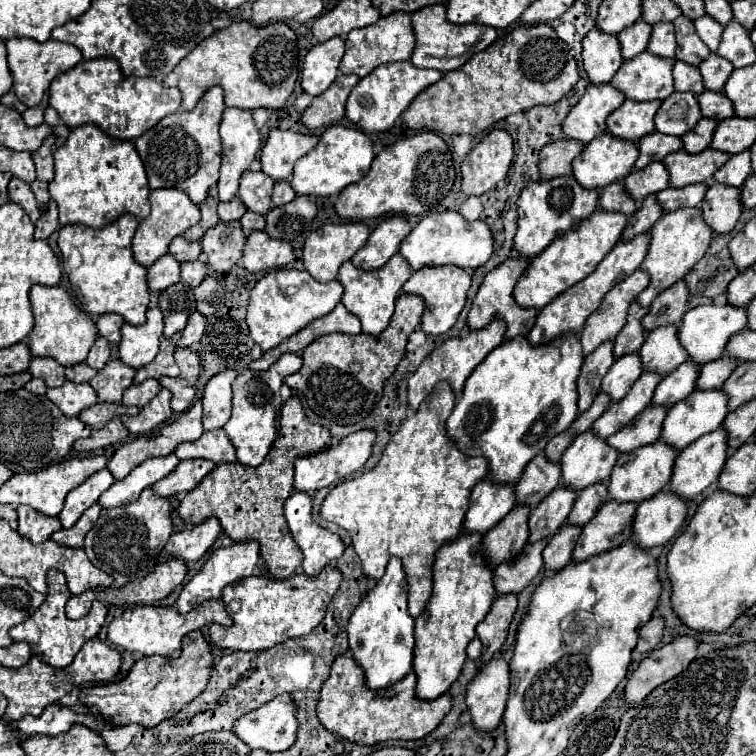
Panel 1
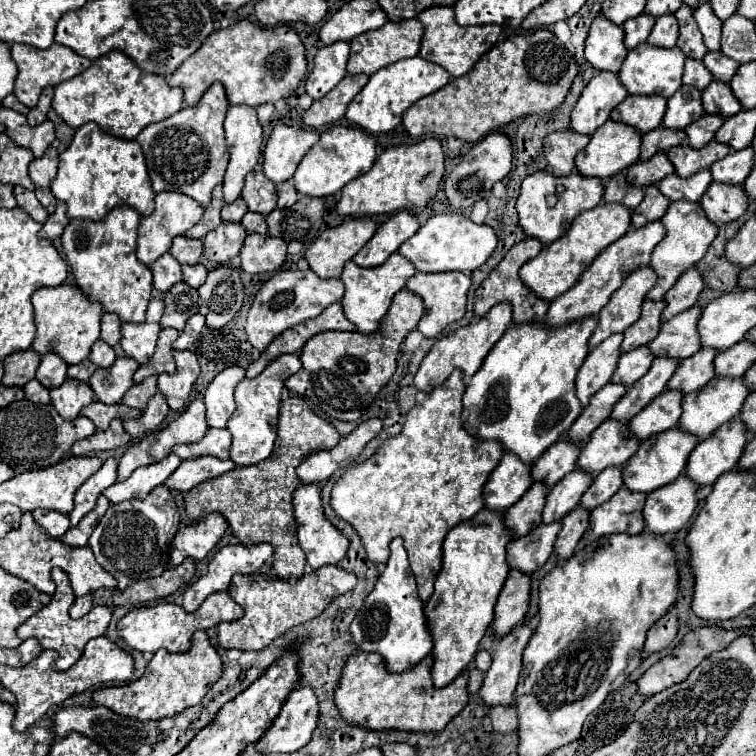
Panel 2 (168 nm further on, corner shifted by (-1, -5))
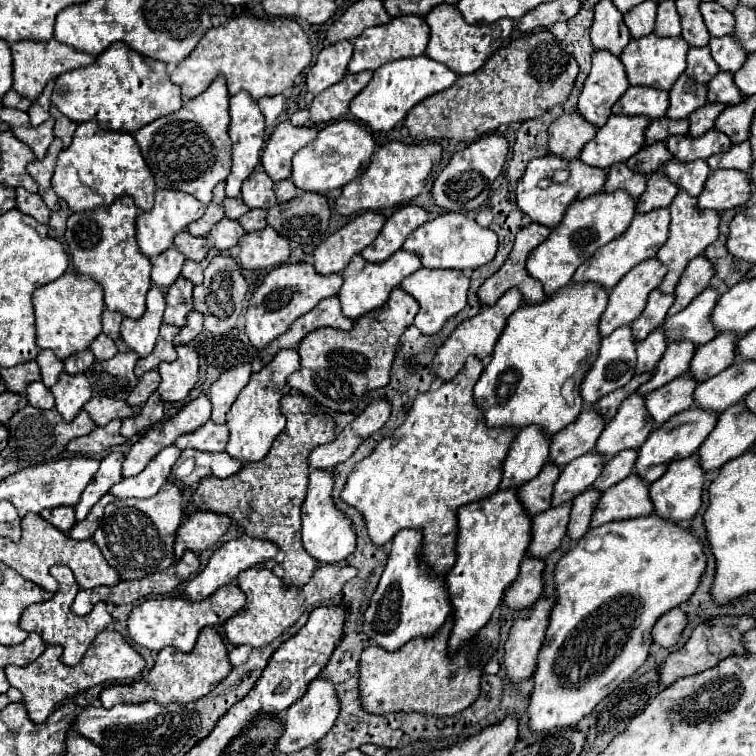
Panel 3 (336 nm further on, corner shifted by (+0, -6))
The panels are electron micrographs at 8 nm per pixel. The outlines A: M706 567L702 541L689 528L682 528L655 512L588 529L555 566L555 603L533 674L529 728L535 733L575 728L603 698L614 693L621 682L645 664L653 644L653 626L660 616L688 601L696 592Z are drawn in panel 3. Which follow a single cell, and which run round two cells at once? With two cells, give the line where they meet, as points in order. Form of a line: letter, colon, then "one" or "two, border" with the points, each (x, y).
A: one

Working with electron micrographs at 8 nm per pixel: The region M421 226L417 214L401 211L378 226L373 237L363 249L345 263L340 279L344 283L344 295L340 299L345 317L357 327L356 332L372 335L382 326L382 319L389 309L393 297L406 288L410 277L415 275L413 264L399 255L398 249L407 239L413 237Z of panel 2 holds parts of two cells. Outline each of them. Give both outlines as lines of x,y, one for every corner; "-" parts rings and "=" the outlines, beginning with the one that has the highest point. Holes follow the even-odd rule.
401,211
378,226
373,237
363,249
353,257
356,265
375,268
383,265
390,255
398,252
402,243
413,237
421,226
417,214
=
398,252
389,256
389,259
375,268
364,268
356,265
353,260
345,263
340,279
344,283
344,295
340,299
345,317
357,327
356,332
372,335
382,326
382,319
389,309
393,297
398,291
406,288
410,277
415,275
413,264
399,255

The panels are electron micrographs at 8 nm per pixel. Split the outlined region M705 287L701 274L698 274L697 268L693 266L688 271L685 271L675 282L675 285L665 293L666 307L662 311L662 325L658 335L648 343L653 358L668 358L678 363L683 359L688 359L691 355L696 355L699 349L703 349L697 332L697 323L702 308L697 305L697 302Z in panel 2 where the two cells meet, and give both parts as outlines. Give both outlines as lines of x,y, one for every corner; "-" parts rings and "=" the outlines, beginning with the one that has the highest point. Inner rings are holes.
695,266
690,267
679,277
675,285
665,293
666,307
662,311
661,322
666,323
666,321
683,313
686,309
696,306
698,297
705,287
697,268
=
696,305
662,323
658,335
648,343
653,358
668,358
678,363
703,349
697,332
700,313
702,308

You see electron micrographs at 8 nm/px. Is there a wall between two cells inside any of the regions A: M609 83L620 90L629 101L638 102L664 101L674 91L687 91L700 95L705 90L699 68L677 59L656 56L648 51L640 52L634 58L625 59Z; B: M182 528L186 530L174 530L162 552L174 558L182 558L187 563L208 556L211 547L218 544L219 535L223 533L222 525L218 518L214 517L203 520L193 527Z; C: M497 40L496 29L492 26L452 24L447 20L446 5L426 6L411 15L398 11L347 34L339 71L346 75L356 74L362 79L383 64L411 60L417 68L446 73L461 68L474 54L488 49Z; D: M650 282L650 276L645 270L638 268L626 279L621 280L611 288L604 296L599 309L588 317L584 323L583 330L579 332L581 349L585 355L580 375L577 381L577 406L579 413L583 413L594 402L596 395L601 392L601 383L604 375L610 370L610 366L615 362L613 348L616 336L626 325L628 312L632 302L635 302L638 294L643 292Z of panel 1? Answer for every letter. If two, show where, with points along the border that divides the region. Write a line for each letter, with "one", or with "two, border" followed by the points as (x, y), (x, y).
A: two, border (677, 60), (672, 66), (673, 88), (675, 90)
B: one
C: two, border (411, 15), (414, 46), (410, 59)
D: two, border (612, 341), (602, 342), (585, 355)

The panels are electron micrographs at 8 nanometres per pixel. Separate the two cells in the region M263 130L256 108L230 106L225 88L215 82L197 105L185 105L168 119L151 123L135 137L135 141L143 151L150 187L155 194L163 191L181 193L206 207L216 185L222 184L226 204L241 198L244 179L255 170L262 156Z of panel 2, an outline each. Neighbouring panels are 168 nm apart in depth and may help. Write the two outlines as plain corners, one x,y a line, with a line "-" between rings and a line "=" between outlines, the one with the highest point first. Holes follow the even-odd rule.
215,82
207,88
197,105
185,105
168,119
151,123
135,137
143,151
150,187
155,194
173,191
188,195
202,207
209,205
213,189
223,182
230,157
224,133
229,106
225,88
=
229,106
224,119
224,133
230,155
225,176
222,182
222,193
225,203
241,198
244,179
259,163
263,150
263,128
259,123
256,108
251,106

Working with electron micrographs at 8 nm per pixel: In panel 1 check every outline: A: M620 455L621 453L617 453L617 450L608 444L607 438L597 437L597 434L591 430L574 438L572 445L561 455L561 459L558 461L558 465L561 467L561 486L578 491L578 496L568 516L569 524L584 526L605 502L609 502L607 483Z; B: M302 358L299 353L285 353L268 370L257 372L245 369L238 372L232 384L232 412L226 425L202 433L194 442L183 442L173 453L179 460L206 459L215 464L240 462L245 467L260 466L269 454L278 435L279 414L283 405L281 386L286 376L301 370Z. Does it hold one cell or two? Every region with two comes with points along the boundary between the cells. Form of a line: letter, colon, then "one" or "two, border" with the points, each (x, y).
A: two, border (606, 483), (598, 481), (582, 488), (578, 492)
B: two, border (223, 428), (234, 448), (237, 461)

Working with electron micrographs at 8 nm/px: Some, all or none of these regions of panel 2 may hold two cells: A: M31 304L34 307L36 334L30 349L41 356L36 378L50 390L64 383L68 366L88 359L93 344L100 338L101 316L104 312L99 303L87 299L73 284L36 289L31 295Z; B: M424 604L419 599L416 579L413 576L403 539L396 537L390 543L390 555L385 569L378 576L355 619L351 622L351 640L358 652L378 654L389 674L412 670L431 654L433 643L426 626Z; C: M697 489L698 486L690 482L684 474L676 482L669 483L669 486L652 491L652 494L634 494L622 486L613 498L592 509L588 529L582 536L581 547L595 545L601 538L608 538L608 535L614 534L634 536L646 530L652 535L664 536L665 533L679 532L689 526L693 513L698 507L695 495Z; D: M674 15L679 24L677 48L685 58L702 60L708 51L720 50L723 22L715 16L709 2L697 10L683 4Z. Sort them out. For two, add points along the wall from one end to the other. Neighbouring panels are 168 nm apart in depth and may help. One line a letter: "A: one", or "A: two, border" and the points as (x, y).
A: two, border (41, 356), (48, 352), (53, 352), (68, 365)
B: one
C: two, border (646, 494), (641, 512), (644, 529)
D: two, border (694, 10), (692, 12), (694, 21), (702, 35), (704, 46), (708, 50)

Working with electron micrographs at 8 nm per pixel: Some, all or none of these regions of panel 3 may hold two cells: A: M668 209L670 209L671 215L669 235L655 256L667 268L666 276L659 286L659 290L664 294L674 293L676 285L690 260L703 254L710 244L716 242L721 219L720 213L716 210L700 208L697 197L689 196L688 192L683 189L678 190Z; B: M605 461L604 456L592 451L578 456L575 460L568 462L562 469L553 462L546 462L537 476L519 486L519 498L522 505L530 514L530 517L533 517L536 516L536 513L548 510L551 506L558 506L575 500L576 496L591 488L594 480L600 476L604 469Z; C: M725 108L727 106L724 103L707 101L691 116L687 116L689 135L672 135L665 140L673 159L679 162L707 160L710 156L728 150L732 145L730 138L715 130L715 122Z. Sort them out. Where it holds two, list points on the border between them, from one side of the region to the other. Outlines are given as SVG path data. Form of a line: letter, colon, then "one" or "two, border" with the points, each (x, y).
A: one
B: two, border (561, 469), (553, 485), (551, 505)
C: two, border (714, 128), (711, 127), (706, 132), (695, 137), (689, 135)

